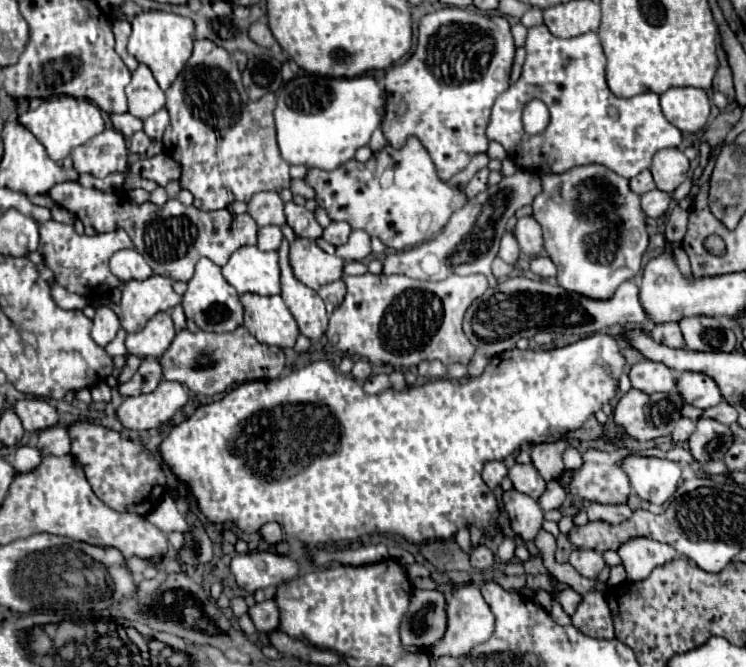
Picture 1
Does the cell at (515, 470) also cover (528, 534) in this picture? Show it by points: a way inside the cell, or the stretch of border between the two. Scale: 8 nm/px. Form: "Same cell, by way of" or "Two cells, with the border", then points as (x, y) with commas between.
Two cells, with the border (513, 488), (516, 489), (516, 491), (522, 492), (524, 493), (524, 495), (529, 495), (530, 497), (532, 497), (532, 499), (537, 500)

